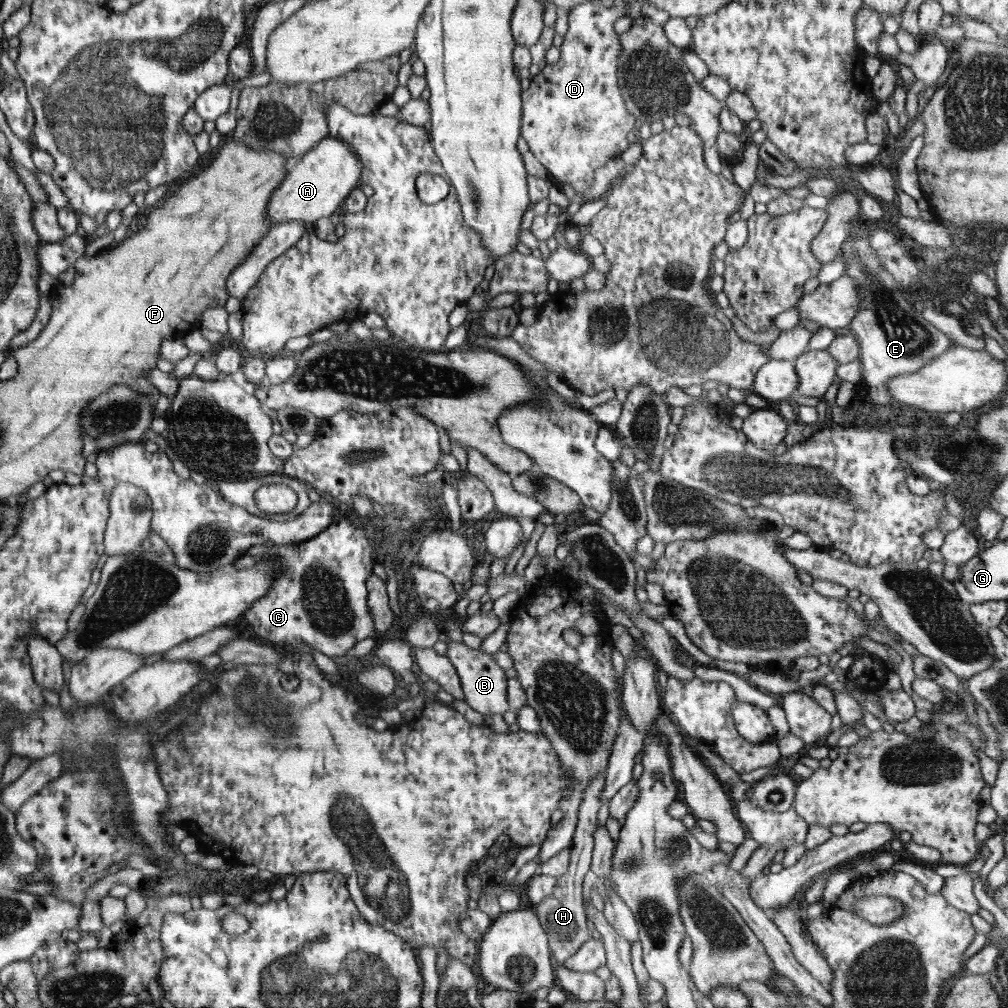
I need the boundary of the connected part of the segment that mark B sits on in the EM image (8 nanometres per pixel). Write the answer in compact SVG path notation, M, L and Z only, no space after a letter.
M454 639L446 640L446 656L451 660L454 668L457 670L461 680L461 688L464 693L464 701L473 710L483 716L501 714L504 715L509 710L506 696L507 677L492 653L485 653L480 647L478 649L469 648L464 642L458 642Z

